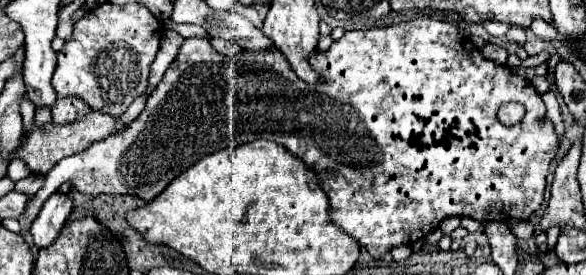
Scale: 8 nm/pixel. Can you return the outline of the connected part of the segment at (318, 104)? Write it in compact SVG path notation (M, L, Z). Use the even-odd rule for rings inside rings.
M419 18L419 20L401 22L401 24L387 26L387 28L351 30L351 32L345 32L341 40L335 40L327 52L317 50L315 54L311 54L309 62L311 62L313 70L319 74L319 82L313 84L313 86L309 86L305 80L297 78L297 74L291 70L287 58L281 56L281 52L275 50L275 46L259 50L259 52L241 50L235 58L227 58L223 54L217 54L217 50L213 50L213 46L209 44L209 40L187 38L183 42L183 46L179 48L179 54L175 56L175 60L171 62L171 66L163 74L163 80L157 84L157 88L147 98L147 104L145 104L143 112L129 124L129 128L125 128L123 132L119 132L115 136L109 136L109 138L89 146L89 150L77 152L77 154L57 162L57 166L53 166L53 170L49 170L49 174L45 174L45 184L41 186L41 190L27 200L23 218L27 222L33 222L37 218L41 206L45 204L45 200L51 194L55 194L61 184L69 184L77 192L89 194L89 196L135 194L135 196L143 198L145 202L151 202L155 196L159 196L171 184L173 178L177 178L183 170L193 166L203 156L213 154L213 152L223 150L223 148L233 148L233 146L239 146L239 144L245 144L245 142L253 142L253 140L259 140L259 138L275 140L277 144L285 146L291 154L295 154L295 156L299 156L299 158L303 158L307 162L307 166L317 174L319 186L329 196L329 202L331 202L329 216L331 216L331 220L337 226L341 226L347 234L357 238L357 242L363 248L367 248L373 258L381 258L385 252L389 252L395 246L401 246L401 244L411 246L417 240L423 240L427 236L427 232L435 230L437 224L443 218L449 218L449 216L467 216L467 218L473 218L473 220L479 220L479 222L509 220L509 218L527 220L535 210L539 210L539 206L543 202L543 192L545 192L545 176L549 172L551 160L557 156L557 150L559 150L559 136L555 132L555 126L547 118L545 104L543 104L541 96L537 94L537 90L531 86L531 82L517 76L515 72L511 72L511 68L495 64L493 60L487 60L469 38L463 38L459 34L459 28L455 24L433 20L433 18ZM505 102L521 102L525 106L527 112L525 112L521 124L507 128L507 126L503 126L499 122L497 110Z

